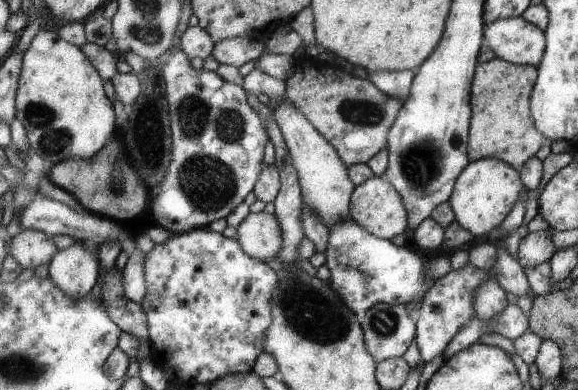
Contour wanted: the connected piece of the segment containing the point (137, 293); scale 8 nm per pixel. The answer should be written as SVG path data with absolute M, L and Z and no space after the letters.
M136 248L121 272L124 295L140 305L147 291L144 275L144 257L145 253Z

